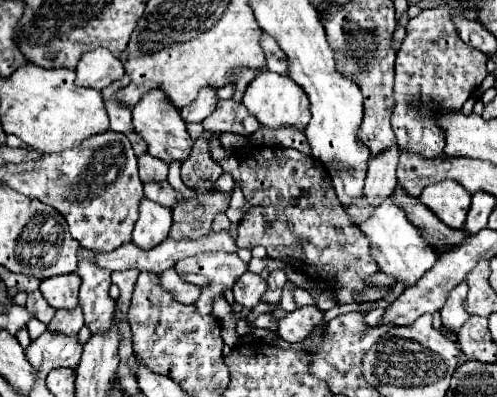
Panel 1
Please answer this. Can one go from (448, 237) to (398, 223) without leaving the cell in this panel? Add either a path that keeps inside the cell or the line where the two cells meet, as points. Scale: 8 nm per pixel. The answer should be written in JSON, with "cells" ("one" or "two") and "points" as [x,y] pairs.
{"cells":"two","points":[[392,196],[395,203],[407,214],[407,219],[419,229],[423,239],[435,249]]}

